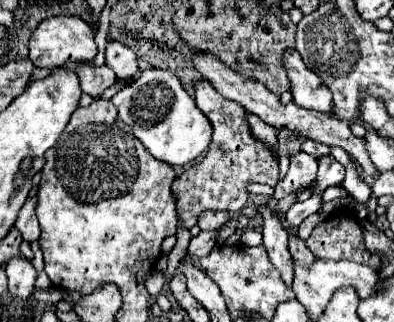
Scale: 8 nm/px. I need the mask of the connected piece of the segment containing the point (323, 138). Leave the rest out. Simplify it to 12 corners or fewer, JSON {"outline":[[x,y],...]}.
{"outline":[[212,52],[194,68],[228,100],[296,136],[344,148],[364,176],[378,174],[348,122],[282,104],[262,82]]}

